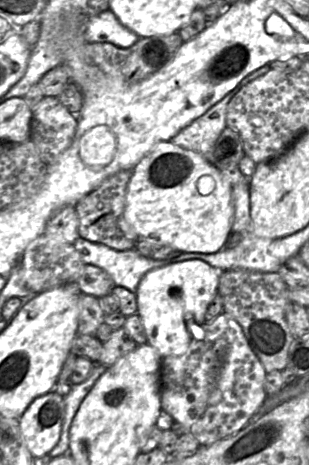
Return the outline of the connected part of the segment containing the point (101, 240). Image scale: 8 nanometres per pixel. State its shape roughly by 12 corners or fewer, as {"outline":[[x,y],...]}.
{"outline":[[132,170],[76,203],[79,237],[117,251],[137,236],[124,218]]}

